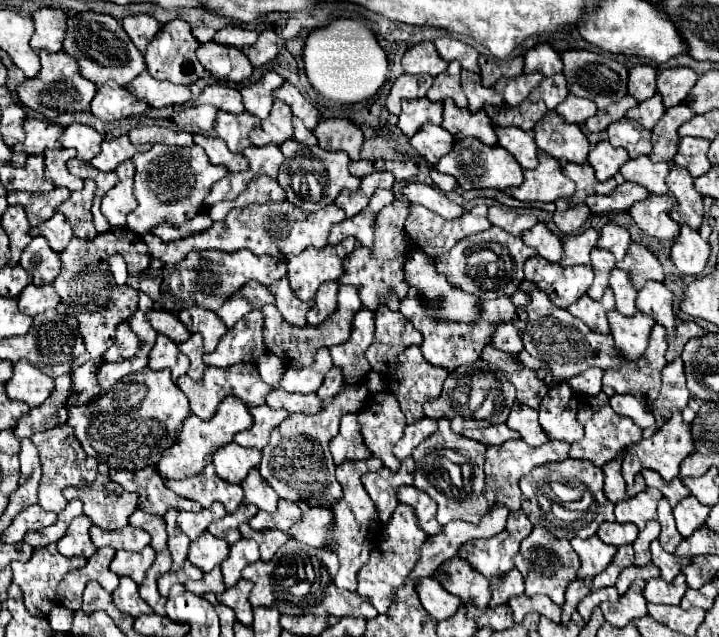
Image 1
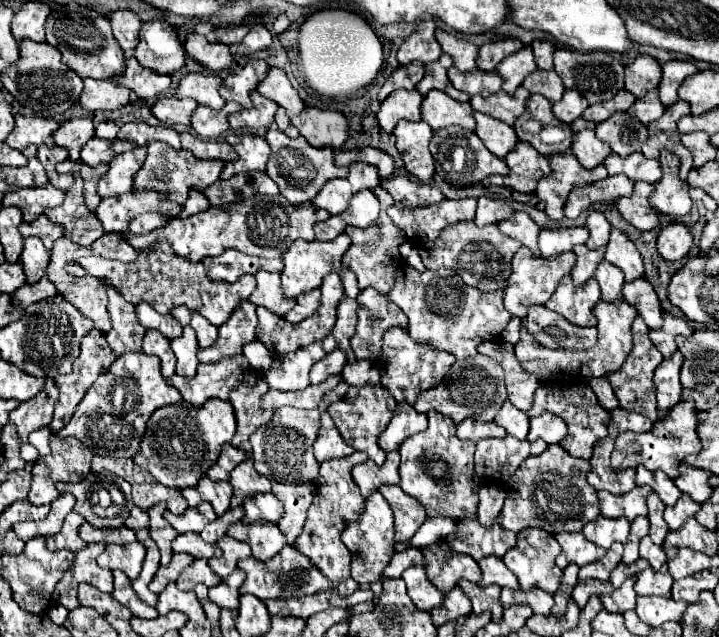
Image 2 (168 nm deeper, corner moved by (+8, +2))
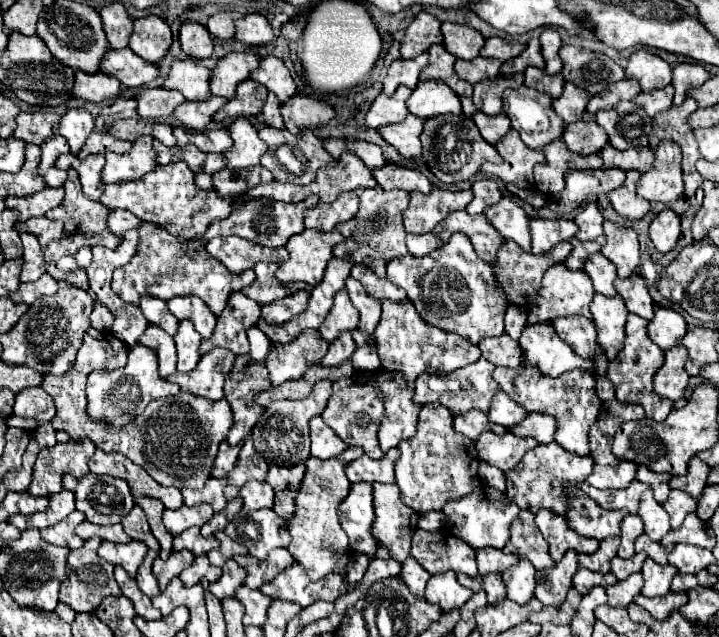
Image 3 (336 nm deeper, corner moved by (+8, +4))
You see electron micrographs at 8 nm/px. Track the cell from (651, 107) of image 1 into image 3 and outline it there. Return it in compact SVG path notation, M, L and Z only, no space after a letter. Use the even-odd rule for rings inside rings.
M669 84L665 88L659 88L659 90L651 90L651 92L641 92L633 102L643 108L649 116L655 116L657 112L663 112L663 110L669 110L671 104L673 104L673 94L675 94L675 88Z

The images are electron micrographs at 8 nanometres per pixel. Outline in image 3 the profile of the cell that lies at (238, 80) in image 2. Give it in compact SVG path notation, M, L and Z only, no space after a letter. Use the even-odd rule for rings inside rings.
M229 52L211 70L211 94L233 98L237 84L247 80L255 68L259 68L259 56L251 52Z

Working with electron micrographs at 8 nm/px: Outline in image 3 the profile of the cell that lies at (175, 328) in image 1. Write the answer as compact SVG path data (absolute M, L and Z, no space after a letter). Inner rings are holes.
M141 298L141 304L139 304L143 316L149 320L149 324L155 324L159 328L163 328L165 332L169 332L171 336L177 334L177 328L179 328L179 320L169 312L167 304L159 298Z

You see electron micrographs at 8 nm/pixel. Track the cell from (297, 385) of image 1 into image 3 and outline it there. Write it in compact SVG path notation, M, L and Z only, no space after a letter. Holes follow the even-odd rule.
M303 330L289 344L271 344L265 362L271 374L271 384L279 386L287 380L301 378L311 364L321 362L327 348L329 344L323 342L323 336L317 330Z

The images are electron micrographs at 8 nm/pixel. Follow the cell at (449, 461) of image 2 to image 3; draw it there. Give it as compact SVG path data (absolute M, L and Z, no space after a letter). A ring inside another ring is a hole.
M439 402L423 406L419 412L415 436L403 440L397 448L401 456L395 464L395 484L401 490L401 502L413 508L417 514L441 510L445 502L479 490L479 460L475 444L473 440L463 438L463 434L455 432L451 410L439 406Z

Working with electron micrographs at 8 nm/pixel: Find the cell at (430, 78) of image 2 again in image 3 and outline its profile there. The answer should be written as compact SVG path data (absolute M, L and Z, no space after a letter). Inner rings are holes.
M431 46L429 50L429 64L421 70L419 80L441 80L445 82L457 96L471 96L473 94L473 86L469 82L463 82L455 70L455 56L449 54L445 50L445 46Z

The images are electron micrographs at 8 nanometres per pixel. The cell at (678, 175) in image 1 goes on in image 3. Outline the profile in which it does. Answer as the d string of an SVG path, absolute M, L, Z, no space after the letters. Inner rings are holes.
M671 140L659 142L655 152L653 168L641 174L637 182L637 194L649 202L675 202L683 196L681 178L681 150Z

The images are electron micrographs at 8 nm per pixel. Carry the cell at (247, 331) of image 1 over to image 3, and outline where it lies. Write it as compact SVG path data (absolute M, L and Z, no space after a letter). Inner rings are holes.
M243 292L231 294L225 310L217 318L217 326L213 330L213 336L209 340L203 340L201 354L209 352L215 346L227 348L233 354L247 354L249 342L247 342L247 330L257 324L261 316L261 306L247 298Z

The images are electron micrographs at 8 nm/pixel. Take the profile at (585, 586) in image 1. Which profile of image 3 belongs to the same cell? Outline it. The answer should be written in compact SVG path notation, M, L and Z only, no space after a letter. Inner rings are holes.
M567 550L561 562L557 562L551 570L539 574L535 596L545 606L561 606L567 590L571 588L571 578L575 572L577 572L577 552Z

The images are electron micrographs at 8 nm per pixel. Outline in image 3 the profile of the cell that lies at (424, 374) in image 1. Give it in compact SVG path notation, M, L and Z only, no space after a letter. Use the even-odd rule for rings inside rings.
M387 298L383 300L383 316L375 330L375 338L377 338L381 366L385 370L401 370L409 386L415 386L415 378L421 372L441 370L443 374L449 374L451 370L463 368L481 358L479 348L471 346L467 338L459 338L457 334L447 334L445 330L439 330L423 322L423 318L417 314L409 298L405 298L403 302L391 302Z

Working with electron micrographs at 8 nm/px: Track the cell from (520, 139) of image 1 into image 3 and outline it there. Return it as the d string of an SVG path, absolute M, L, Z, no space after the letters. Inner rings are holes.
M461 98L461 104L463 104L463 114L467 114L469 118L475 120L481 136L489 142L489 144L497 144L509 130L511 130L511 124L507 122L507 116L505 114L499 114L499 116L487 116L483 114L481 110L475 108L473 100L471 98Z

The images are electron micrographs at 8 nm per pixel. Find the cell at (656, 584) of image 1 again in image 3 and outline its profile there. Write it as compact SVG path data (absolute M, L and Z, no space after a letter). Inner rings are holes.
M647 558L641 574L643 574L643 580L645 580L645 586L643 586L641 594L643 596L663 596L663 594L669 592L671 580L677 574L677 570L671 564L659 566L651 558Z

